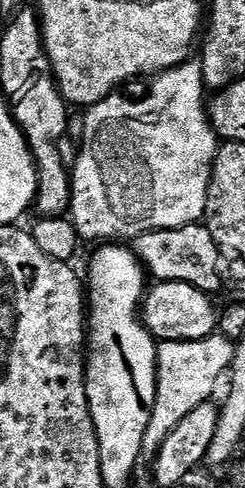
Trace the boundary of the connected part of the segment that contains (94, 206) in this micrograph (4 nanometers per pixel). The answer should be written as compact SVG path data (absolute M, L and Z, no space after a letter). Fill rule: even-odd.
M192 59L173 67L158 74L151 83L147 97L140 101L122 97L122 92L116 91L84 112L87 114L83 117L83 146L79 149L75 169L73 165L69 173L69 220L84 242L111 243L123 239L119 237L134 239L142 233L180 229L203 221L211 168L221 141L215 136L205 97L203 101L202 60Z

